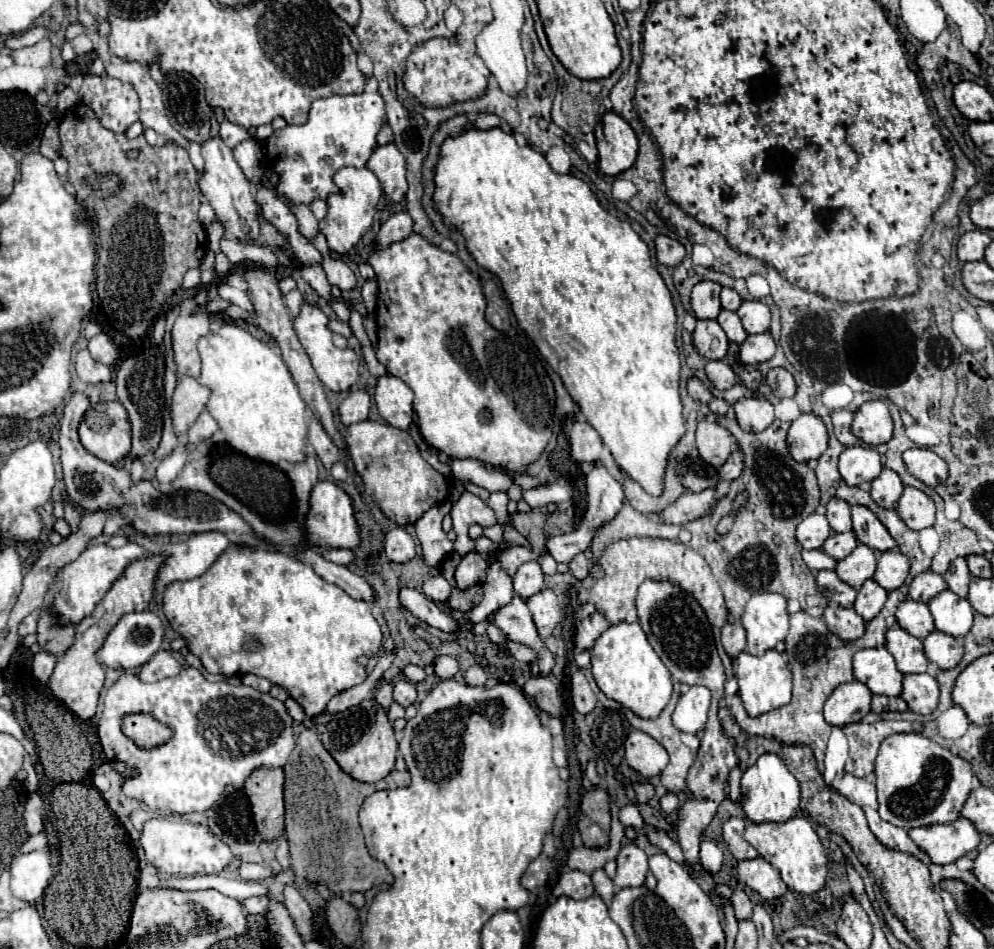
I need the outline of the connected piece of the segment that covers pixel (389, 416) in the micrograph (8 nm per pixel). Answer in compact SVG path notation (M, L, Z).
M382 376L378 378L376 386L376 406L380 416L398 430L408 430L414 422L412 410L412 390L396 376Z

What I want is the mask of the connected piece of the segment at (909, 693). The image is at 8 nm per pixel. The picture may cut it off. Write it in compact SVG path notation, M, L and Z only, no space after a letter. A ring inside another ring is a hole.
M906 674L900 694L916 714L932 714L940 700L940 686L930 674Z

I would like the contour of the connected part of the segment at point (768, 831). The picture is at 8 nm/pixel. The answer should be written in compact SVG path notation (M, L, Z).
M790 818L786 822L760 822L760 824L750 822L746 826L744 838L748 844L752 844L758 850L758 854L764 860L768 860L780 872L788 888L802 894L812 894L824 888L826 872L828 872L828 858L808 818Z

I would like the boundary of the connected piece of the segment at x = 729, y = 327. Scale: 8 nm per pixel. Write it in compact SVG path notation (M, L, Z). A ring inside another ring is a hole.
M722 310L720 312L720 316L716 318L718 320L718 324L722 326L722 330L726 332L726 336L728 336L728 340L732 340L732 342L736 342L736 344L742 344L744 340L746 340L746 330L742 328L742 324L740 324L740 318L738 318L738 314L736 312L730 312L730 310Z

